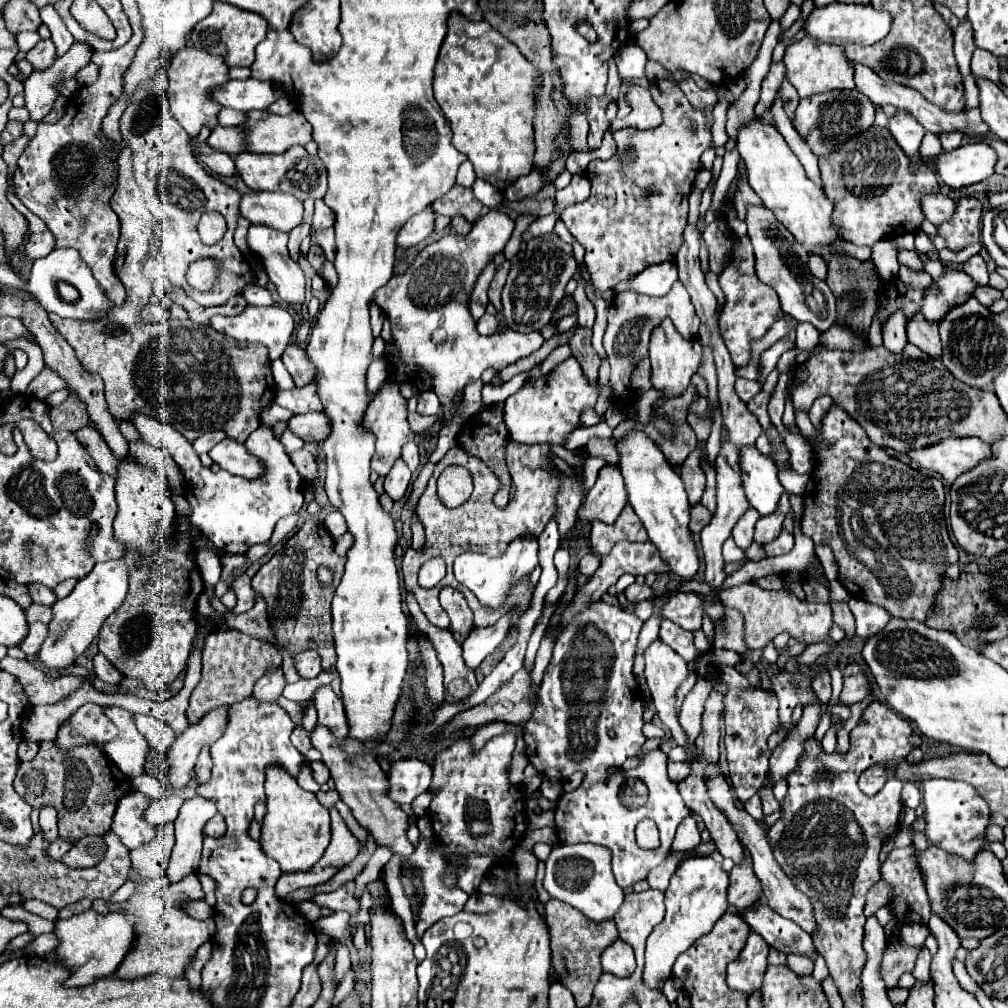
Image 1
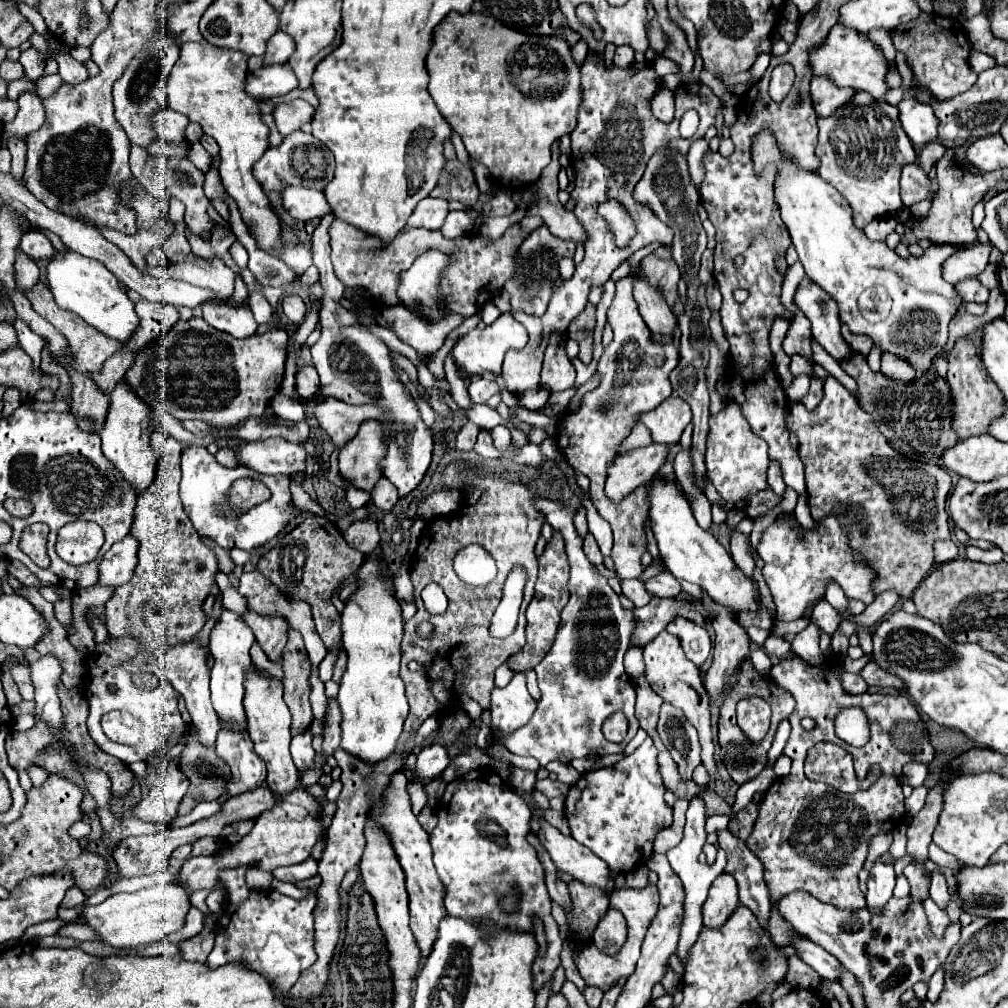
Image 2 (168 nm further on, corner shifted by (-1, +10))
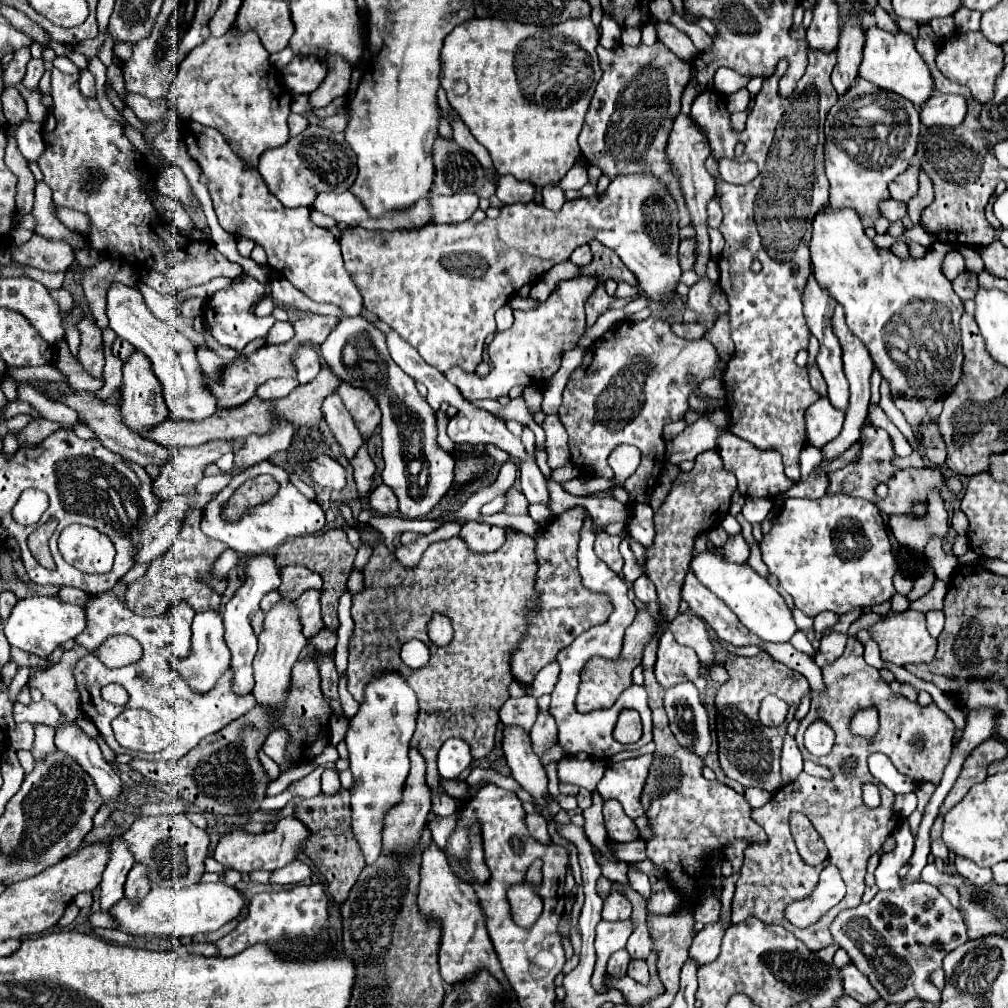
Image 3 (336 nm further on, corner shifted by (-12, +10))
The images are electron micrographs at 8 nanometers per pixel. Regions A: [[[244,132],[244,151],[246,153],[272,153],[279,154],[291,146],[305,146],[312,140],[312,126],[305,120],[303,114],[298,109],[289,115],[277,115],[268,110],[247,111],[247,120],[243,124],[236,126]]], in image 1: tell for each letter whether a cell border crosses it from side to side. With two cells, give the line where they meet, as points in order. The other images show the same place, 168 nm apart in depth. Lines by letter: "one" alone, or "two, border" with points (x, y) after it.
A: one

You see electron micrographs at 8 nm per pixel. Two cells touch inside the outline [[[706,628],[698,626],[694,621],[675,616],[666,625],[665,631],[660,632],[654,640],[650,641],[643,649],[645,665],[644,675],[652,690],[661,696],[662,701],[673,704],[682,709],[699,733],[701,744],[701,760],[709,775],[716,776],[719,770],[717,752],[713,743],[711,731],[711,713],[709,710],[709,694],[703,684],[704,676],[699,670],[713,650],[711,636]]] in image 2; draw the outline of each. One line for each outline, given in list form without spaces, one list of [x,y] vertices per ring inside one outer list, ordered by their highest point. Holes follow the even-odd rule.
[[[676,615],[666,625],[665,632],[676,636],[676,639],[680,641],[686,658],[696,664],[698,668],[708,660],[708,656],[713,650],[713,643],[706,628],[698,626],[692,620]]]
[[[662,631],[654,640],[650,641],[643,649],[643,661],[645,665],[644,675],[652,690],[661,696],[662,701],[673,704],[682,709],[691,721],[691,724],[699,733],[701,744],[701,760],[709,775],[716,776],[719,770],[717,752],[713,743],[713,732],[711,731],[711,713],[709,710],[709,694],[703,684],[704,676],[699,668],[684,655],[683,648],[676,636]]]

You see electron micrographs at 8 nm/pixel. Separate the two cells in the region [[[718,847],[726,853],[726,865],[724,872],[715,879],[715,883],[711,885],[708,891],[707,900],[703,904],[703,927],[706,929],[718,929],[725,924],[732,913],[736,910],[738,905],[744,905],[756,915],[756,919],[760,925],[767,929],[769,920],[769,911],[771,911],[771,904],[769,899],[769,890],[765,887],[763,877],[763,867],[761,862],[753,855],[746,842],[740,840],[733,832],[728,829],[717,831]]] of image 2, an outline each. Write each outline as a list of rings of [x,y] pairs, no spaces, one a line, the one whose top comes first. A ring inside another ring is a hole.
[[[720,829],[717,835],[717,845],[724,850],[728,860],[723,873],[736,879],[739,905],[749,908],[759,924],[767,929],[771,904],[760,860],[749,851],[744,840],[740,840],[728,829]]]
[[[720,874],[708,891],[703,904],[703,927],[718,929],[725,924],[739,905],[737,882],[733,876]]]

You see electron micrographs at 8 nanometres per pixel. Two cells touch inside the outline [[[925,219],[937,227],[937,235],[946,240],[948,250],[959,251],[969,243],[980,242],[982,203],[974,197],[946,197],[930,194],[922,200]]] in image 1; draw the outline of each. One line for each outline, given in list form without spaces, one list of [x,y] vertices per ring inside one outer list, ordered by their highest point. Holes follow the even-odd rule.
[[[942,193],[930,194],[923,198],[922,207],[925,219],[940,226],[955,215],[956,200],[953,196],[946,197]]]
[[[974,197],[957,198],[953,218],[936,226],[936,233],[946,240],[948,250],[959,251],[969,243],[980,242],[982,210],[982,203]]]

